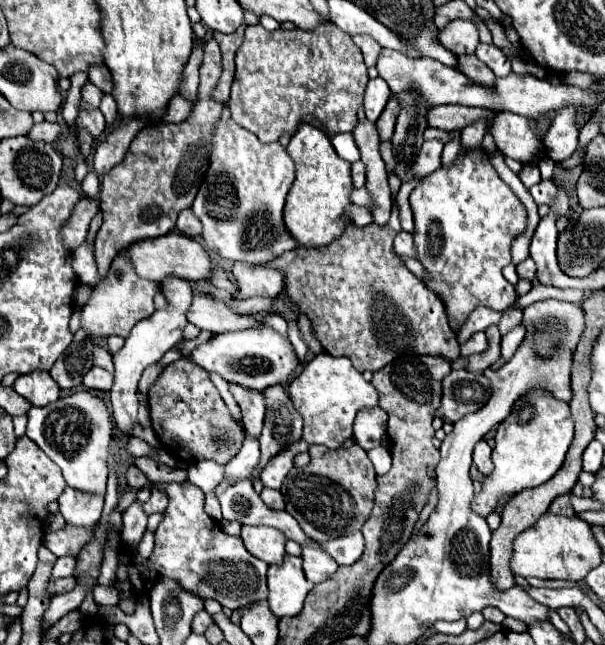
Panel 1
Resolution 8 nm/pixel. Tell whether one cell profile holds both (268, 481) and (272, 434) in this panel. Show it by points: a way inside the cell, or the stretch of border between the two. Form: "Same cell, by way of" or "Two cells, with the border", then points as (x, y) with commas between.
Two cells, with the border (259, 478), (267, 463), (272, 458), (275, 458), (277, 453), (290, 448), (290, 446), (297, 444), (302, 439)

